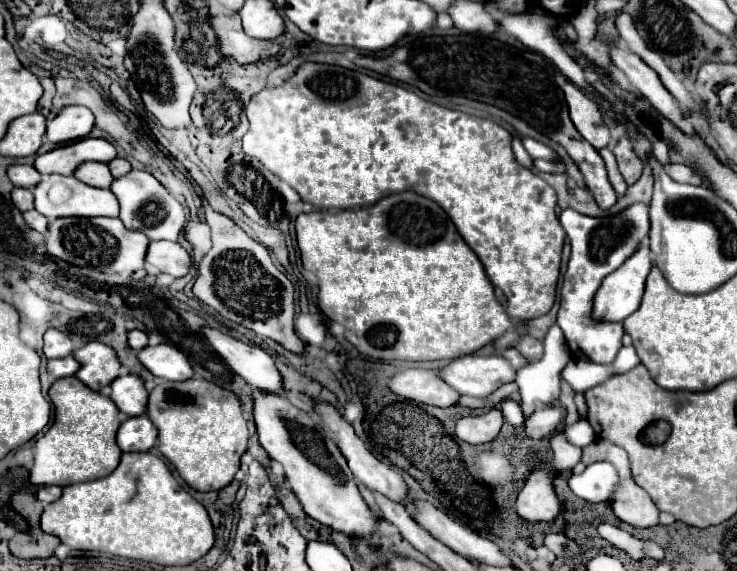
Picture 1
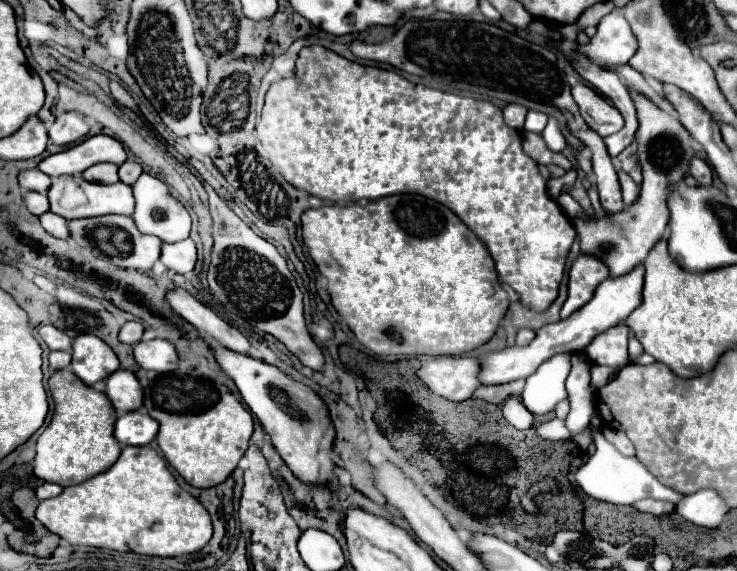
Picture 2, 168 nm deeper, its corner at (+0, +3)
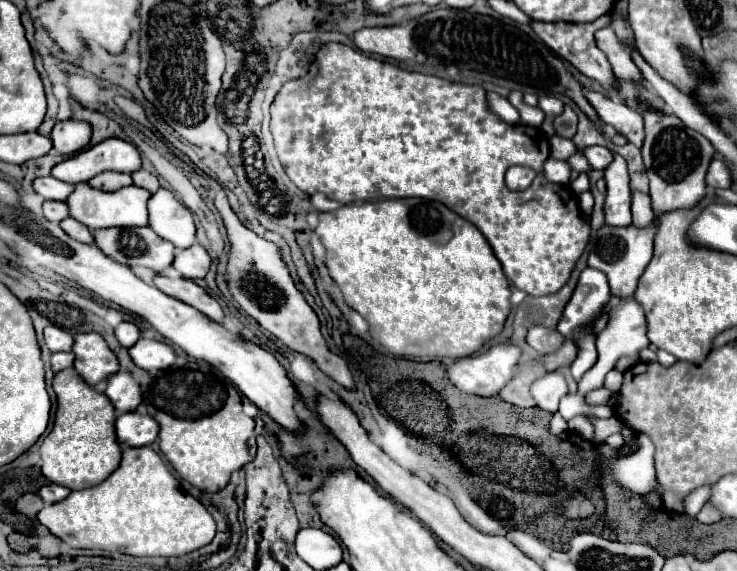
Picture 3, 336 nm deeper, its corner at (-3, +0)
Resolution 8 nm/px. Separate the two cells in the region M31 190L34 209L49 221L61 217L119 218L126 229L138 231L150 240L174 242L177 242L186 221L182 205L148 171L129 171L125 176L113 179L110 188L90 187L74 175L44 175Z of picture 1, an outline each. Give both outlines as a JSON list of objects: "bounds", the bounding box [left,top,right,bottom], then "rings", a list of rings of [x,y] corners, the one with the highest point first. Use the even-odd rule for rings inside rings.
[{"bounds":[109,171,186,242],"rings":[[[129,171],[125,176],[113,179],[109,189],[117,198],[119,219],[126,229],[138,231],[150,240],[177,242],[186,221],[184,209],[154,175],[150,175],[148,171]]]},{"bounds":[33,175,119,221],"rings":[[[44,175],[33,187],[34,209],[49,221],[61,217],[109,217],[119,218],[119,203],[109,188],[96,188],[82,183],[74,175]]]}]

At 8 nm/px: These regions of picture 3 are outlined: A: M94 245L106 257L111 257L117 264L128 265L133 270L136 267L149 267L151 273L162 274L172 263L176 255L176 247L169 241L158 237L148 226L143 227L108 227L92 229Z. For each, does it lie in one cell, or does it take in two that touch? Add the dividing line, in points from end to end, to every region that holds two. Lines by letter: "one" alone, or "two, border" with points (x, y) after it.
A: one

